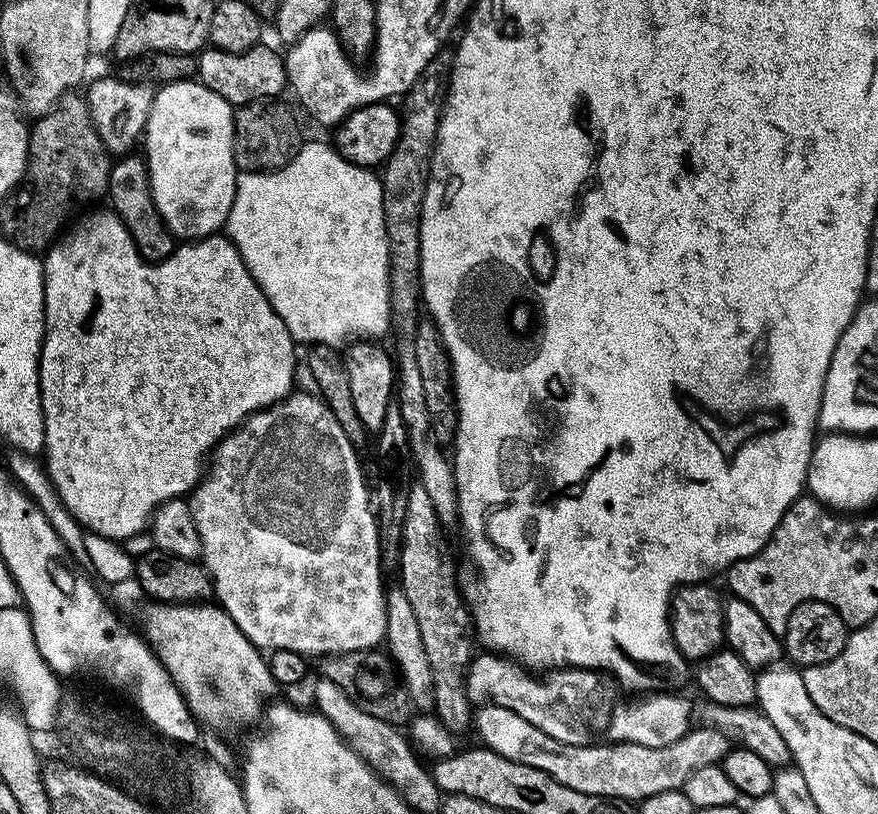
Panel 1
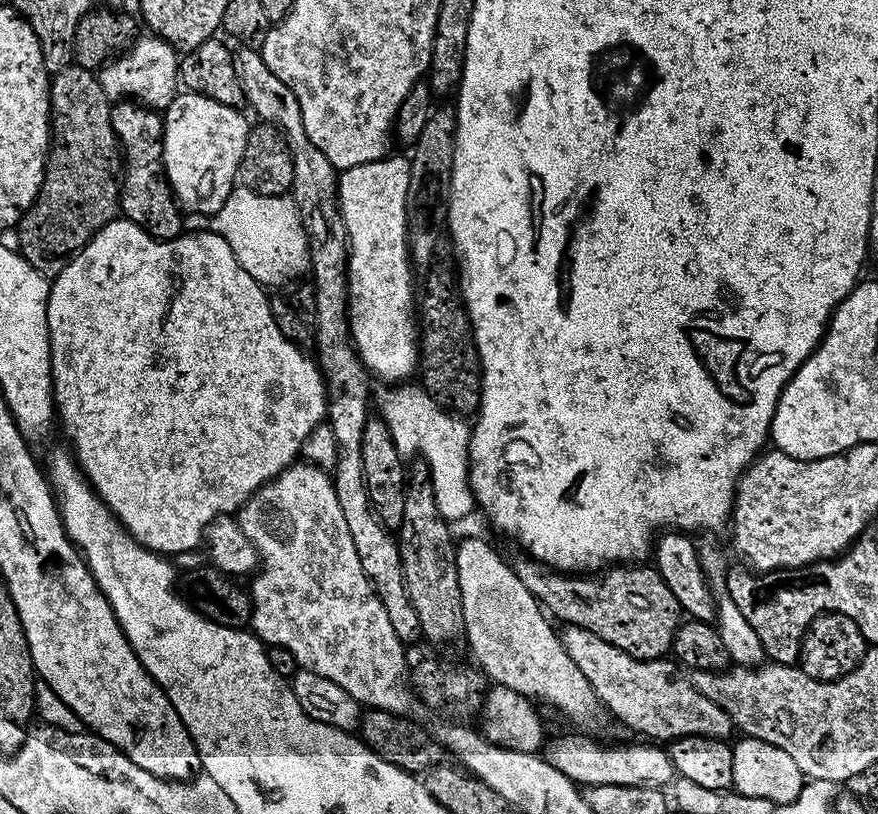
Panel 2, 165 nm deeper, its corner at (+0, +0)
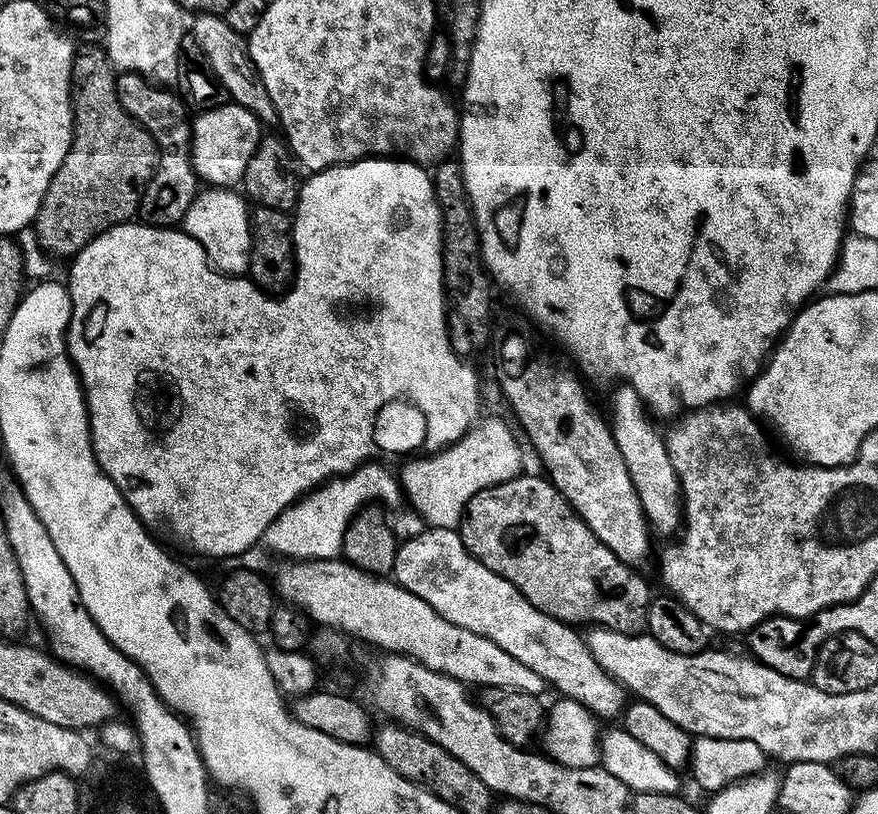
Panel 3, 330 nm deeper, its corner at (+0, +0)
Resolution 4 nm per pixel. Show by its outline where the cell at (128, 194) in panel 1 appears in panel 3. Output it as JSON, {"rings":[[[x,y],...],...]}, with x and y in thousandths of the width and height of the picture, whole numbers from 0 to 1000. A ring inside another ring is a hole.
{"rings":[[[137,88],[132,95],[134,125],[172,165],[182,186],[175,214],[159,244],[158,269],[175,280],[208,276],[212,258],[223,247],[226,217],[219,203],[219,147],[213,127],[195,107],[167,98],[155,88]]]}

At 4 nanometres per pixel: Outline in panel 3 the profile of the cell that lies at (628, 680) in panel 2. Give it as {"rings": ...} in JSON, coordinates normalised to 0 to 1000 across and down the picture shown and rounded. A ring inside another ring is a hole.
{"rings":[[[484,647],[483,654],[469,658],[465,665],[457,667],[451,676],[451,689],[446,697],[449,711],[469,730],[484,736],[508,763],[521,769],[530,770],[531,774],[551,780],[560,789],[566,790],[576,802],[604,819],[618,833],[623,842],[634,845],[639,856],[657,860],[664,865],[671,875],[683,880],[705,881],[713,869],[713,846],[710,840],[696,830],[672,803],[666,783],[661,781],[655,770],[644,767],[641,762],[633,762],[621,752],[614,752],[605,740],[593,730],[576,710],[563,705],[554,695],[549,695],[547,688],[540,687],[531,676],[523,652],[518,649],[501,650]]]}

